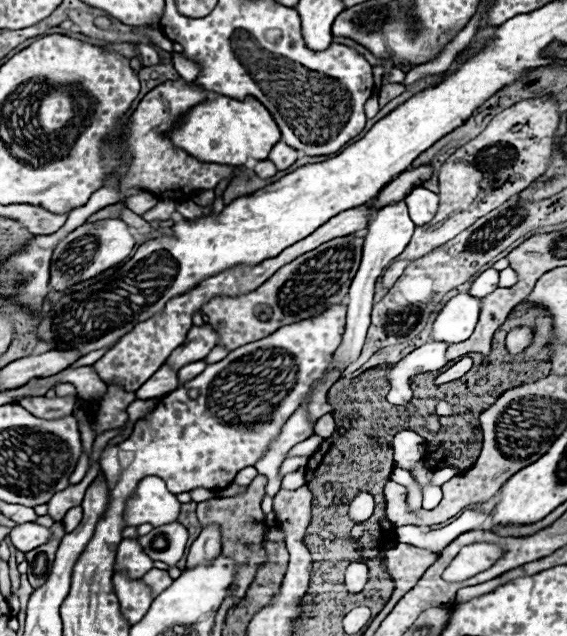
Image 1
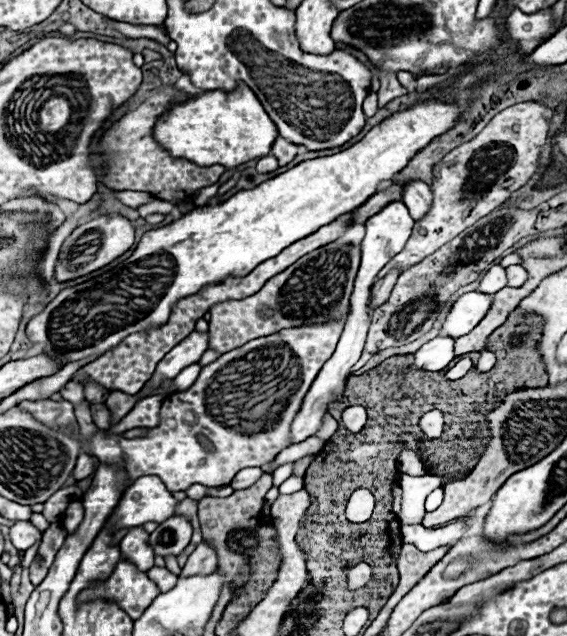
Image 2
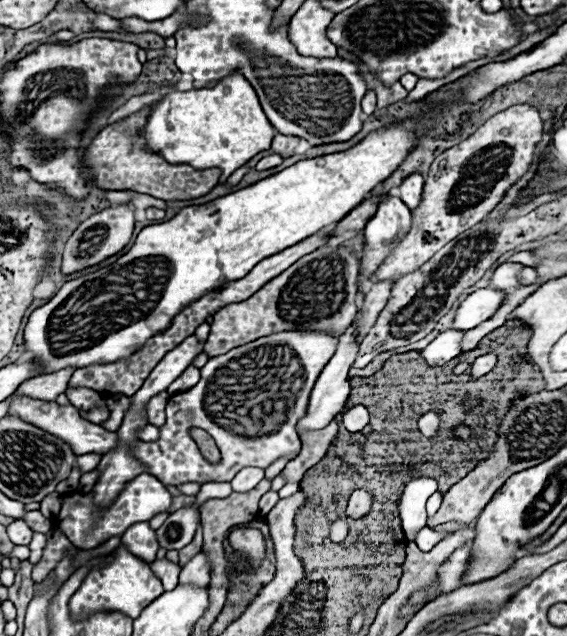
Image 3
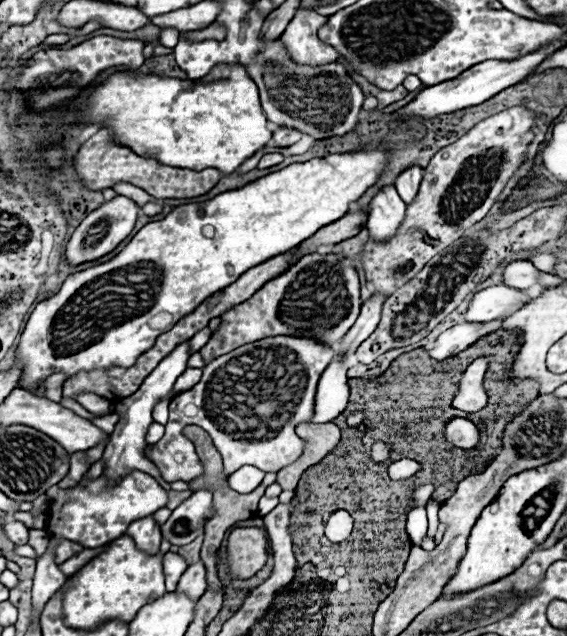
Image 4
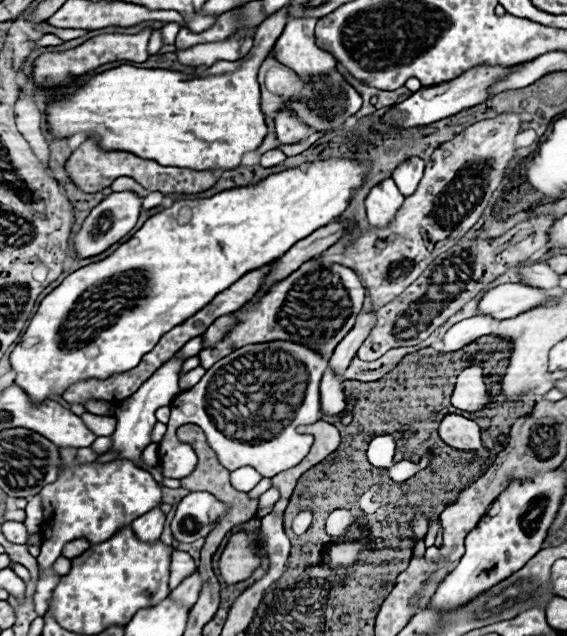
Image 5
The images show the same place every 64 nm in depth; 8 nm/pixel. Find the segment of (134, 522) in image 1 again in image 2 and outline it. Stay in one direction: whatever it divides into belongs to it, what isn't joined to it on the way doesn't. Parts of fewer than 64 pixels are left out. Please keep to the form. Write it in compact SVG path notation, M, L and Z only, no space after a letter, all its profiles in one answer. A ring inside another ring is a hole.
M140 476L122 494L118 506L106 520L106 528L116 532L146 522L164 522L174 516L174 508L176 498L158 476Z

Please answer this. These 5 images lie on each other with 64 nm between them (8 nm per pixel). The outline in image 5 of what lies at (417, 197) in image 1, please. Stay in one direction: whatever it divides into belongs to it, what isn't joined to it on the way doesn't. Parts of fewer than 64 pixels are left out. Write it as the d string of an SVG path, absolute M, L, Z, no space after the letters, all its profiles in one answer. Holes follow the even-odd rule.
M410 156L406 162L400 162L392 172L392 178L404 196L410 196L410 192L414 192L414 188L418 186L418 180L424 174L424 166L426 162L422 158Z

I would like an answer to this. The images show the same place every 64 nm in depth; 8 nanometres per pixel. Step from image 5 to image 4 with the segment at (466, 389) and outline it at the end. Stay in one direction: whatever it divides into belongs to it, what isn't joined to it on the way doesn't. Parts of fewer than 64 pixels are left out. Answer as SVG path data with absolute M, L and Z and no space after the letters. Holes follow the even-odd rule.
M478 358L474 360L466 372L460 378L460 388L458 388L458 396L454 396L452 406L464 412L478 412L488 404L488 396L484 394L482 388L482 378L484 372L488 368L488 358Z

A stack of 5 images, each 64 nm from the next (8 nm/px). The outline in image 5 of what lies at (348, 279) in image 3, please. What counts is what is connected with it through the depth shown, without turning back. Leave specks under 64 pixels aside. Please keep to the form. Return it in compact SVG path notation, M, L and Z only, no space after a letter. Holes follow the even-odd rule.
M308 260L302 264L302 268L292 272L290 278L282 280L282 284L274 284L274 288L266 292L266 296L262 296L256 306L240 308L238 316L242 316L242 324L238 324L238 328L234 328L234 332L230 332L222 344L202 350L198 354L200 362L208 370L214 366L214 362L246 344L262 344L274 340L290 340L328 358L338 342L354 326L354 320L362 310L364 292L366 290L354 270L340 264L318 266L314 260Z

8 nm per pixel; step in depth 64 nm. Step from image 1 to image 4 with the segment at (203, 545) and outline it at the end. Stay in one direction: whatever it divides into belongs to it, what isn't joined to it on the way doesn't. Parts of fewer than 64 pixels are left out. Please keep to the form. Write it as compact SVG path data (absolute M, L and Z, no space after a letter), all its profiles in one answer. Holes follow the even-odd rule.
M198 562L198 564L192 564L182 574L182 580L178 582L176 592L186 594L190 600L198 600L204 590L206 590L206 570L202 568L202 562Z

